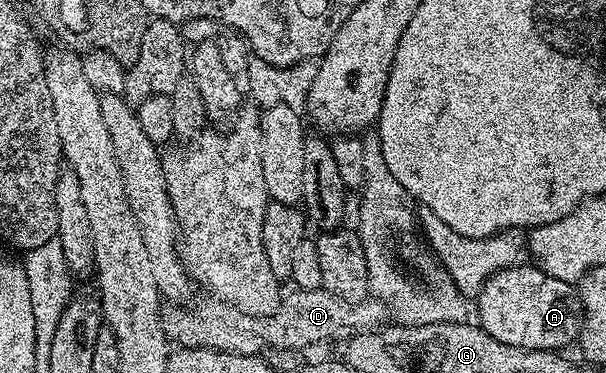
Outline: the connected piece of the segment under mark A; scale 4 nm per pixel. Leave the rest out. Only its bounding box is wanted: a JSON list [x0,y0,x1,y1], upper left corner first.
[476,264,583,351]

